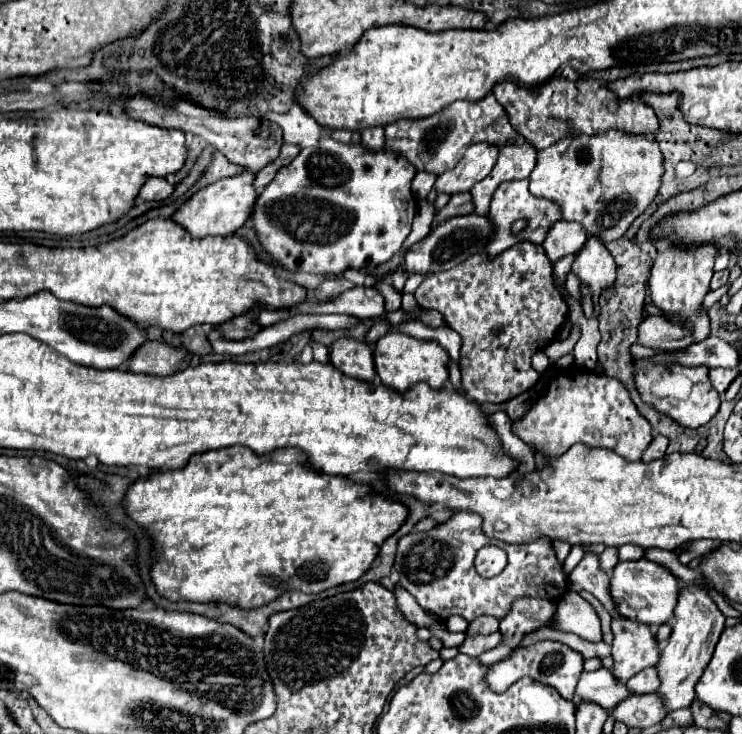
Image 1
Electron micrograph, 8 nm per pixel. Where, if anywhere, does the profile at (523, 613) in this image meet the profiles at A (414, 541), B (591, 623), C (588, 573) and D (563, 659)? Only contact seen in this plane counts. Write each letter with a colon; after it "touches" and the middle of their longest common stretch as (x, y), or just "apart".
A: touches (530, 597)
B: touches (553, 615)
C: apart
D: touches (504, 658)

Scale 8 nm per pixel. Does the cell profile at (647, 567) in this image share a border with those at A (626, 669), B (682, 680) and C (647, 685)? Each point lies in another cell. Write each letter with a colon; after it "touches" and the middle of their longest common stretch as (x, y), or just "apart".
A: touches (639, 622)
B: touches (676, 604)
C: apart

